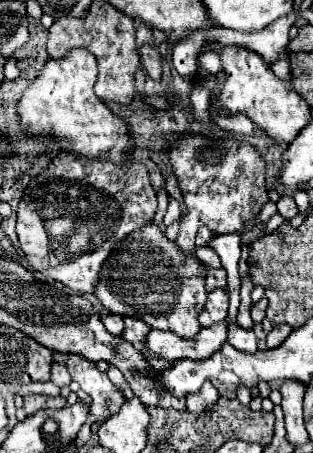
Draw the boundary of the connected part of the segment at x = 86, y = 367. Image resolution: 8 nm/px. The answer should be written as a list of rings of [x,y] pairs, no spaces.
[[[71,354],[67,360],[69,374],[75,382],[79,382],[81,390],[87,392],[91,397],[91,418],[89,424],[93,422],[105,422],[107,418],[115,416],[125,398],[121,392],[115,388],[105,374],[101,374],[95,366],[95,362],[87,358],[79,358],[77,354]]]

